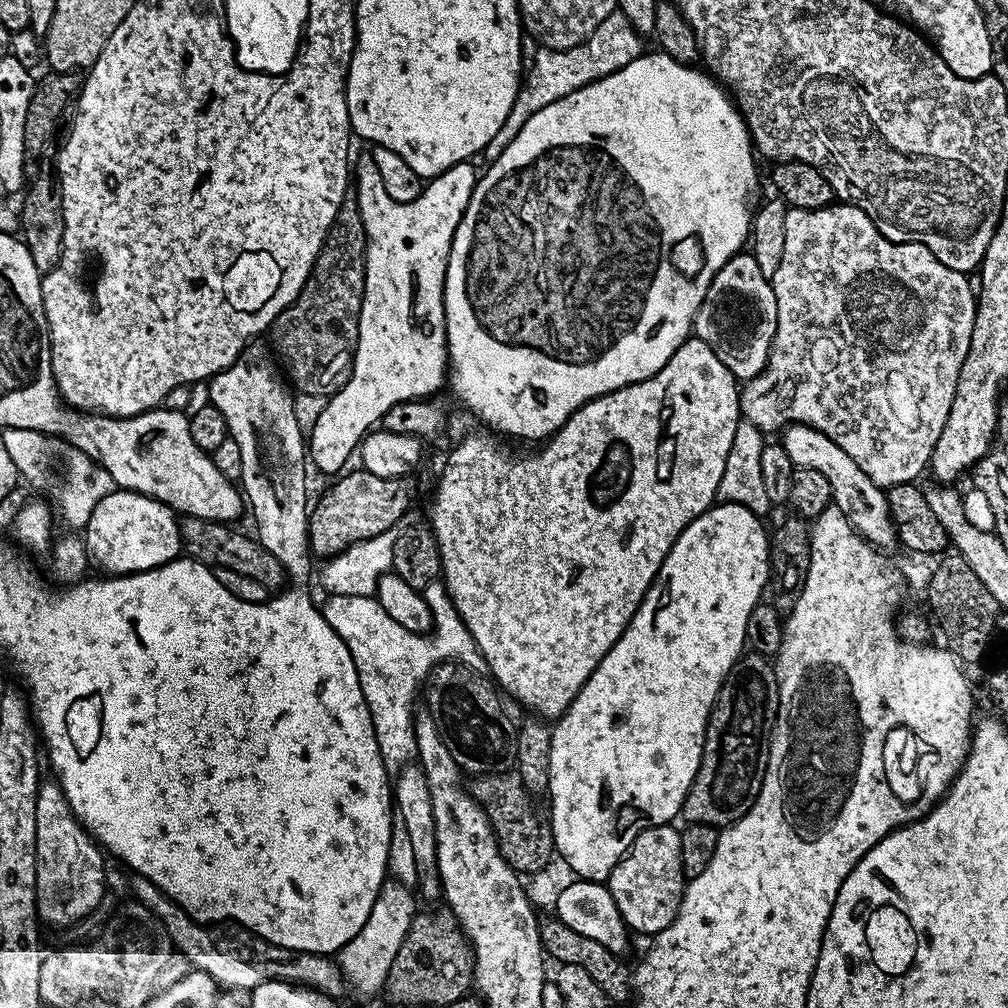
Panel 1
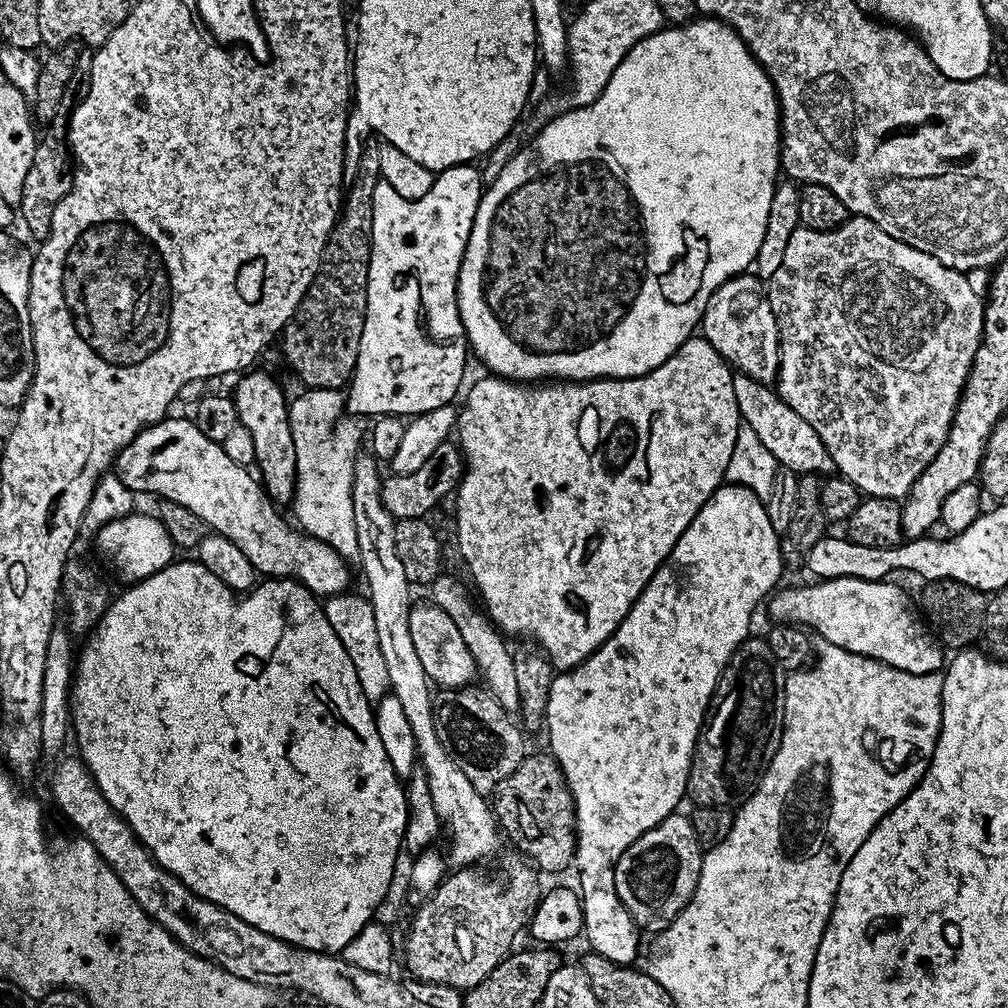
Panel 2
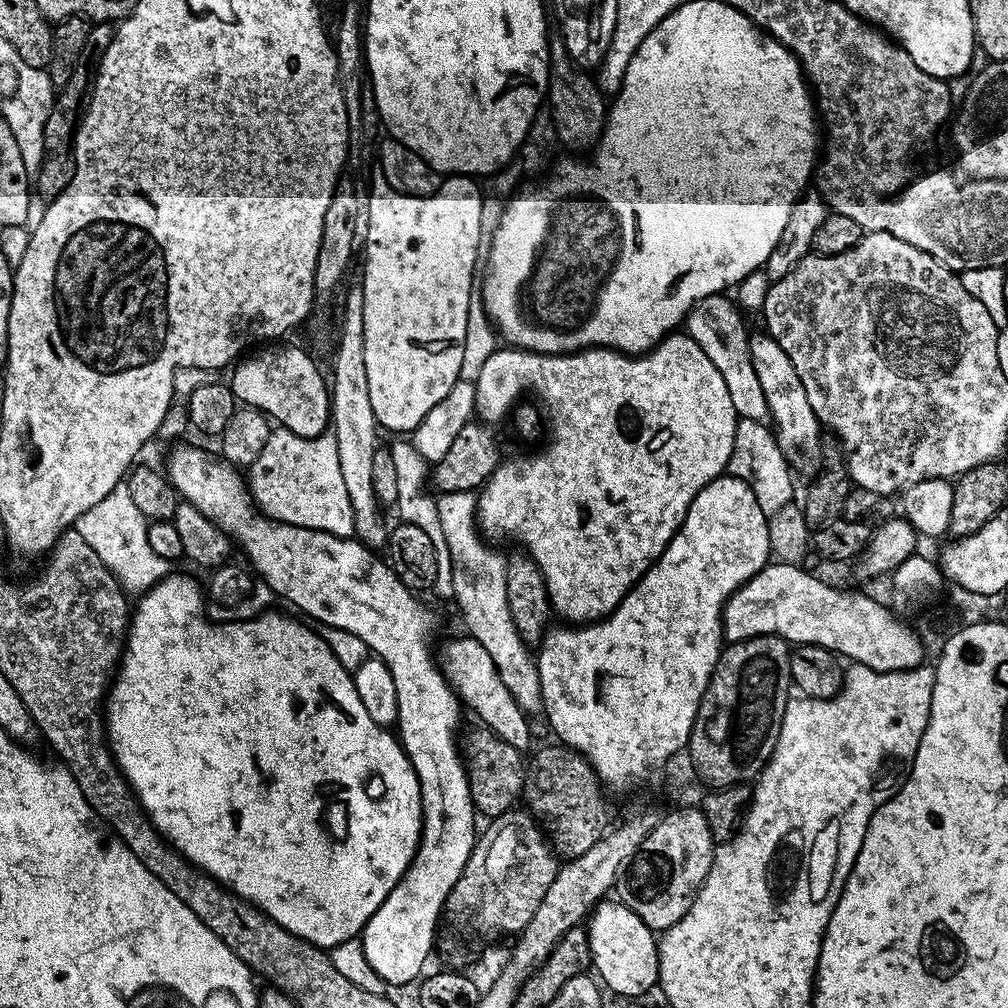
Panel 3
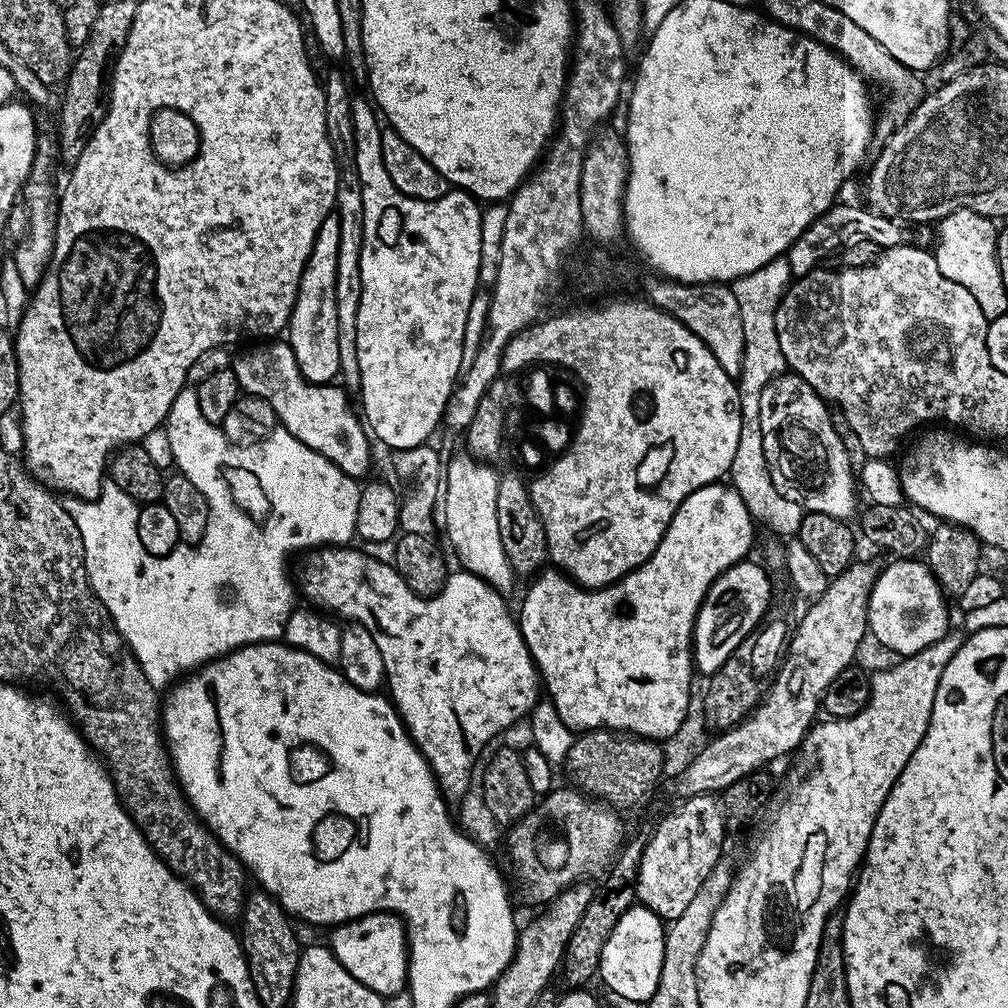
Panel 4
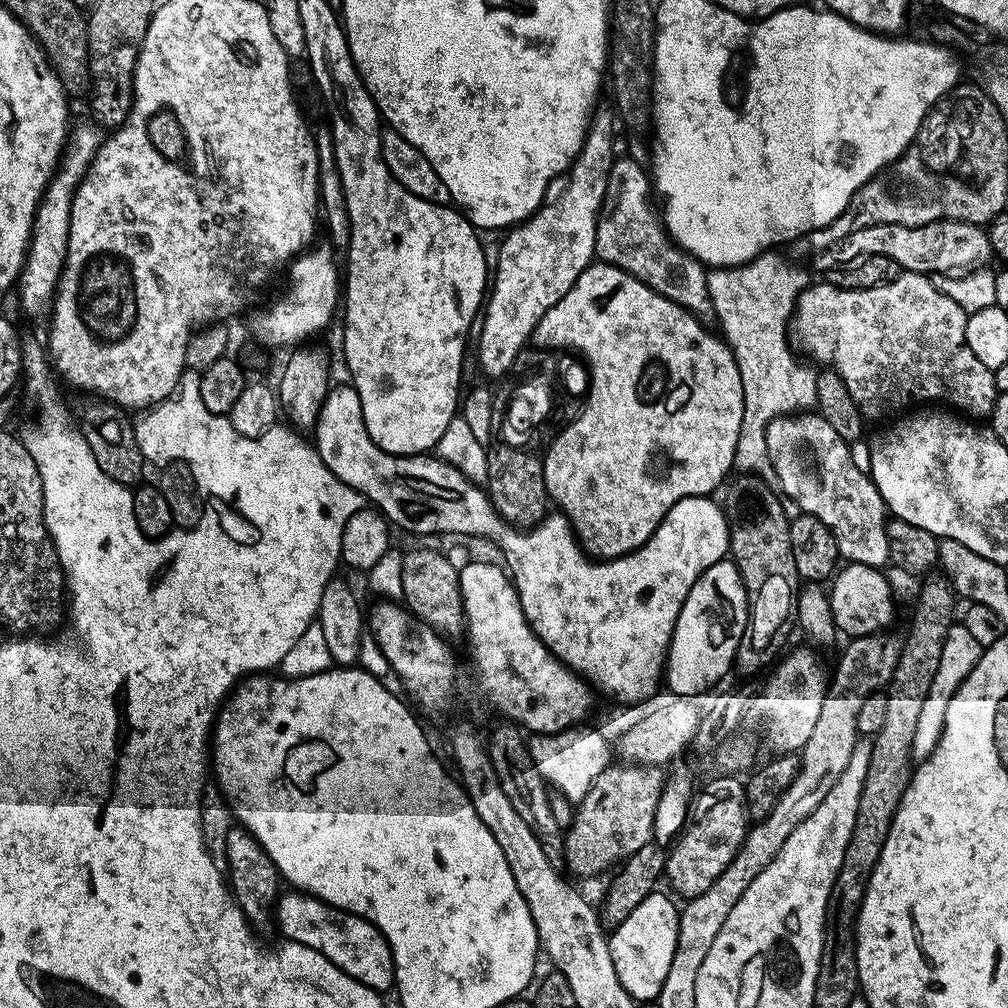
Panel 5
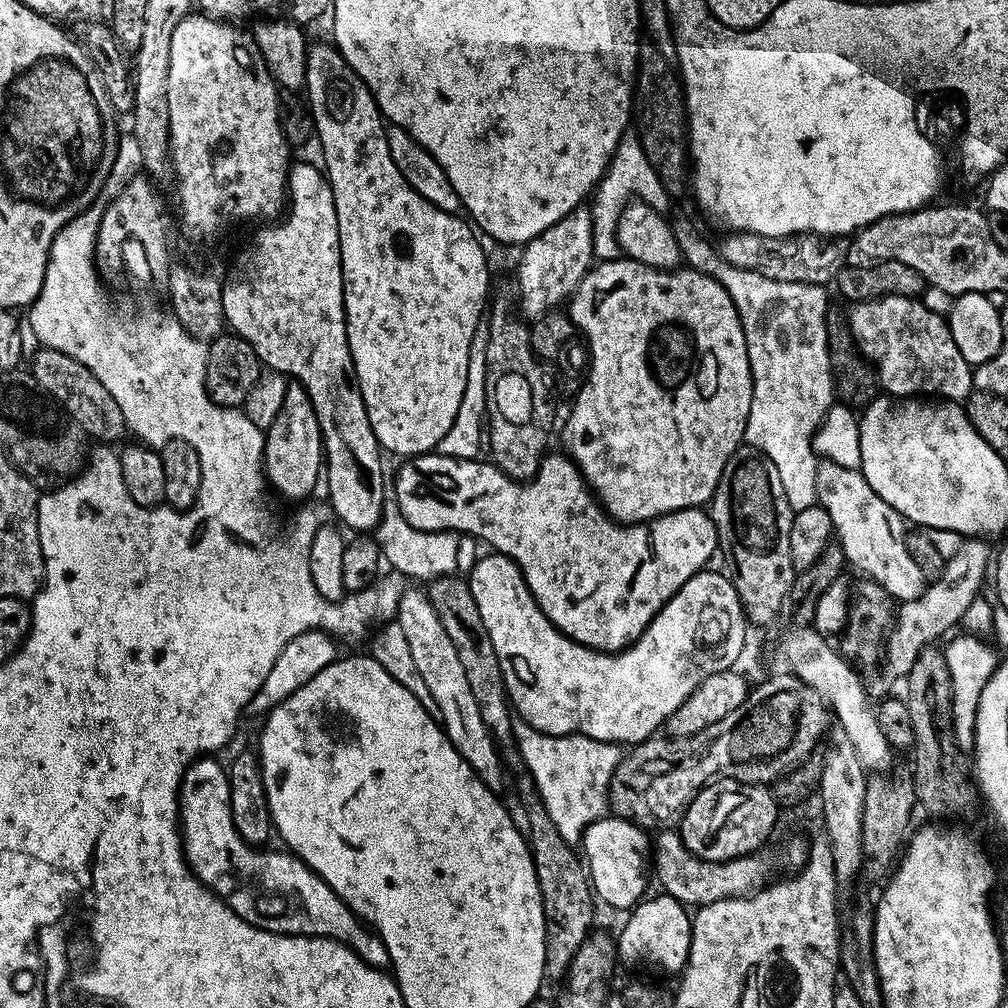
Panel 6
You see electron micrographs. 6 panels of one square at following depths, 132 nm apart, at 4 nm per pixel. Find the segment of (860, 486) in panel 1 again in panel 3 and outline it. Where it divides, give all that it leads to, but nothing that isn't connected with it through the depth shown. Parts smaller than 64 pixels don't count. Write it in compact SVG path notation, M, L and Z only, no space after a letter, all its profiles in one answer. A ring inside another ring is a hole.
M727 295L707 296L697 302L696 307L688 311L686 335L694 338L698 346L702 346L702 354L718 366L718 374L722 374L722 382L726 382L726 390L730 390L730 402L734 402L737 417L761 422L769 419L766 394L762 390L762 382L758 382L758 374L754 374L752 355L748 349L750 332L744 329L741 309L735 299Z

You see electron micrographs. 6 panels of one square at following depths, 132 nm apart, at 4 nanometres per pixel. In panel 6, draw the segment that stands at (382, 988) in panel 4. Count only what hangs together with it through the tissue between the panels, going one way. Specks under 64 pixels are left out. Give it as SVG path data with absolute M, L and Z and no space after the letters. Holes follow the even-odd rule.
M201 758L195 760L193 764L185 770L183 778L180 779L179 829L182 843L184 845L184 859L188 861L188 867L191 868L192 873L195 874L197 880L199 880L204 887L210 889L212 895L217 896L219 900L223 900L225 904L229 904L229 906L232 907L232 912L234 914L238 914L243 920L254 925L255 928L264 928L267 932L280 932L284 936L321 936L327 940L337 940L355 950L356 953L359 954L370 966L374 966L381 970L387 969L390 964L388 951L386 950L386 946L380 941L379 936L376 935L375 931L369 930L365 927L365 925L358 919L356 913L344 903L344 900L338 898L336 891L330 886L326 886L326 882L321 880L319 874L313 872L312 869L307 868L304 861L301 860L299 856L294 856L287 850L279 850L280 852L264 852L268 850L257 850L253 845L248 844L240 837L238 830L232 821L232 815L230 814L230 794L228 793L228 777L226 775L225 765L223 763L220 765L218 761L212 759L216 758Z

